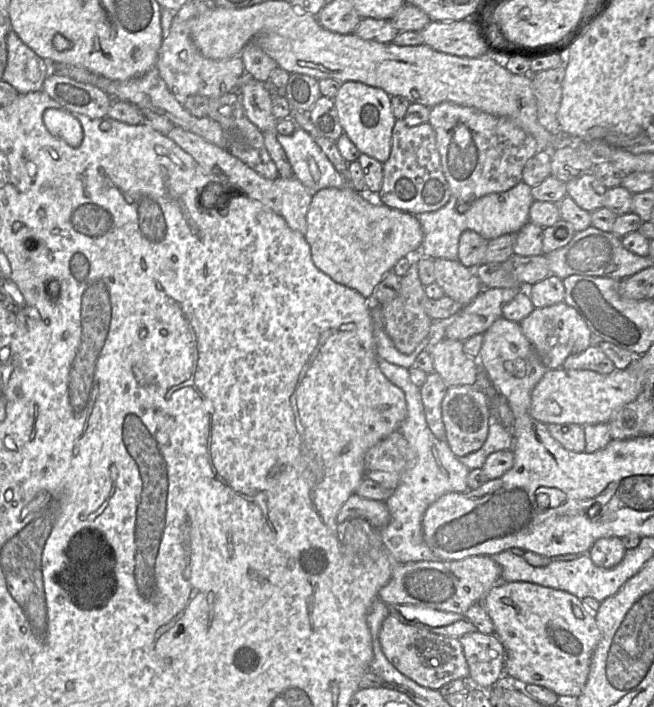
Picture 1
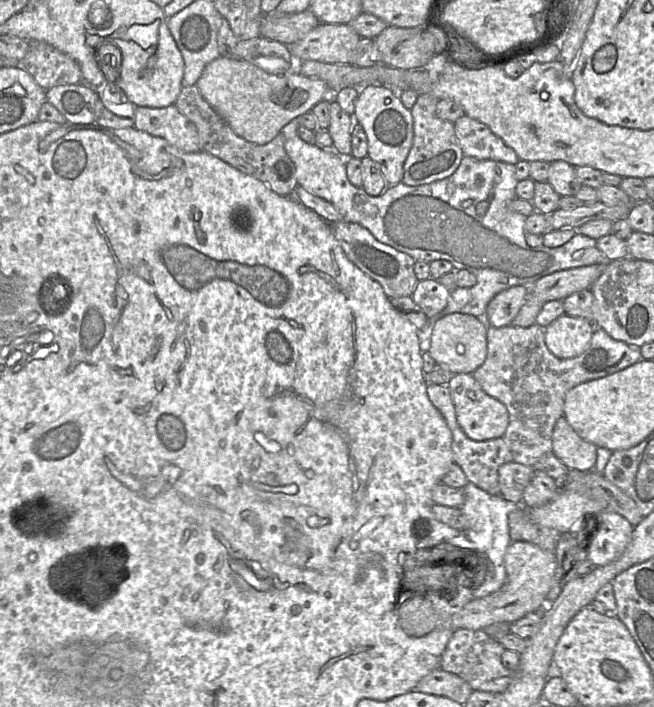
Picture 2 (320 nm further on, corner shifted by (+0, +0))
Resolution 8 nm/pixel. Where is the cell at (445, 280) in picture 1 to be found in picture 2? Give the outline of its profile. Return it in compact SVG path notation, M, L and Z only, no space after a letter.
M514 286L499 292L489 302L484 320L489 326L510 326L526 302L527 286Z

